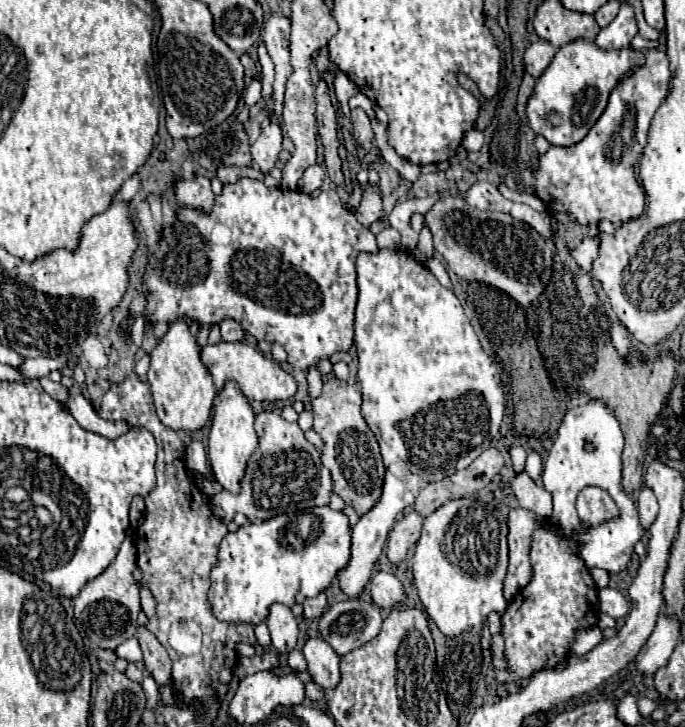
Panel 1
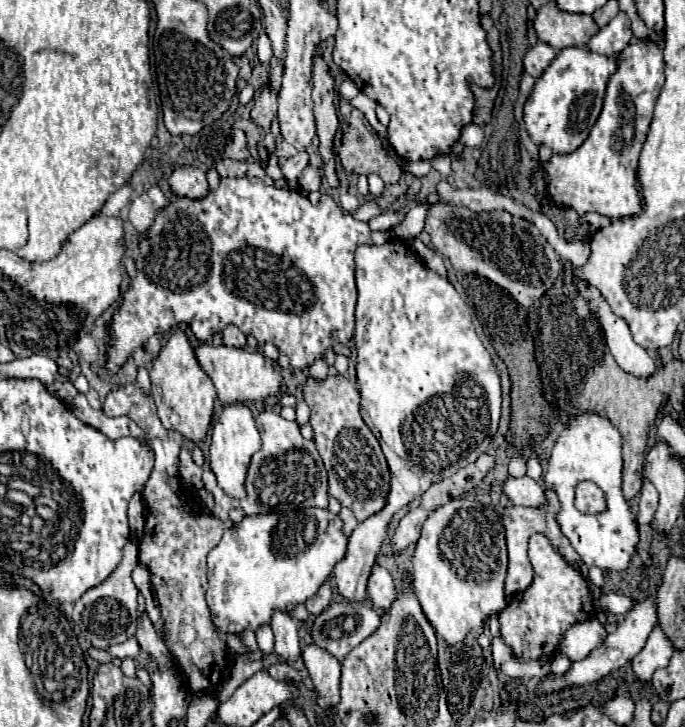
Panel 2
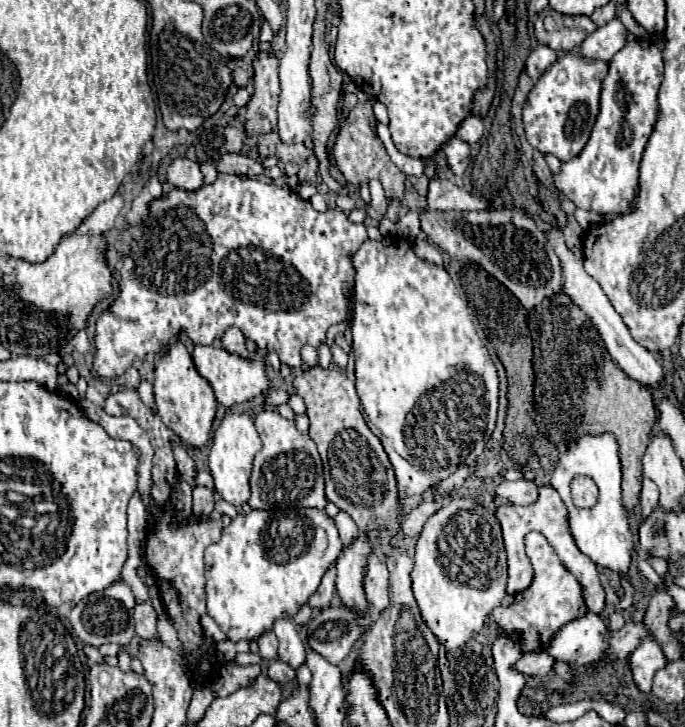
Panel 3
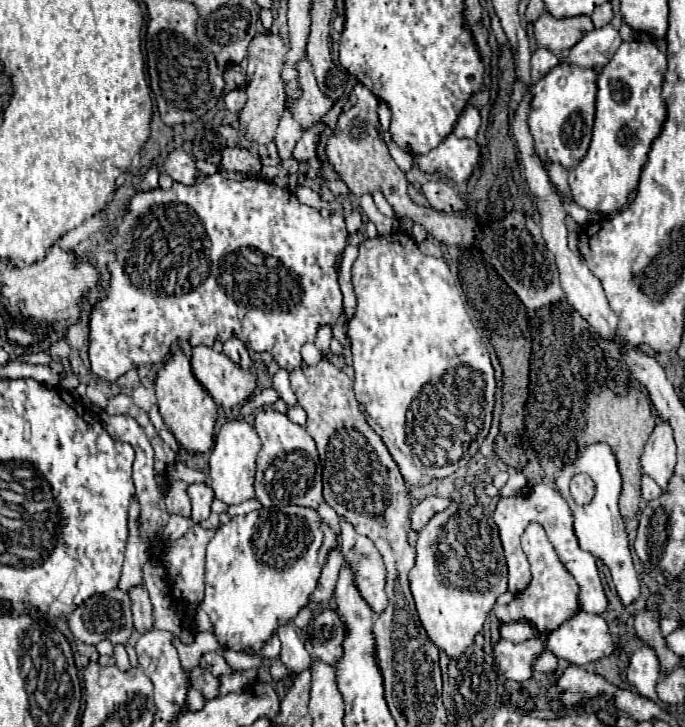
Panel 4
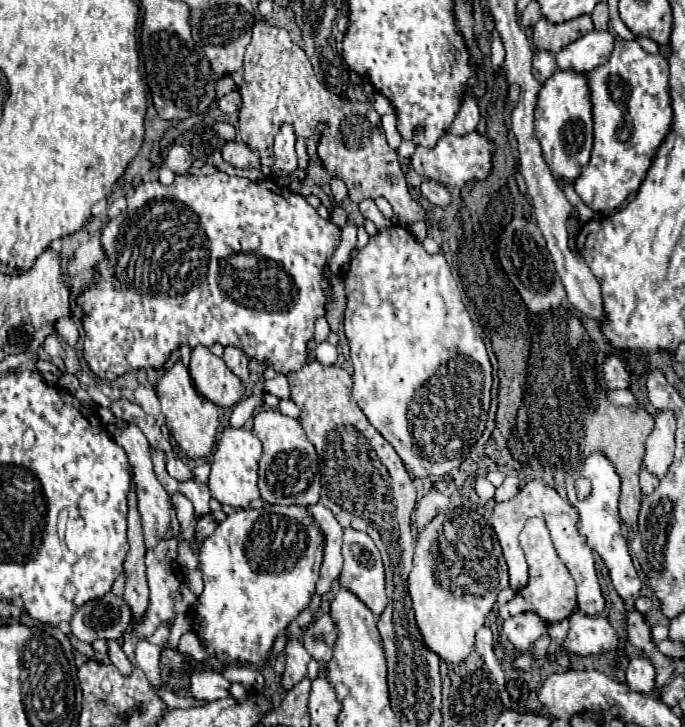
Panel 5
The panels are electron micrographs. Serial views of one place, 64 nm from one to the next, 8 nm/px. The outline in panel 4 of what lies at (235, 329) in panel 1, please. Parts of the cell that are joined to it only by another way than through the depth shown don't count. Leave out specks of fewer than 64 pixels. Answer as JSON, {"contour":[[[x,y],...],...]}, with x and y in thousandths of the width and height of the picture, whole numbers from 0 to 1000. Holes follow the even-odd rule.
{"contour":[[[345,462],[327,470],[327,487],[330,487],[336,495],[342,495],[345,501],[350,501],[353,506],[365,506],[365,501],[368,501],[356,470],[353,470],[350,465],[345,465]]]}

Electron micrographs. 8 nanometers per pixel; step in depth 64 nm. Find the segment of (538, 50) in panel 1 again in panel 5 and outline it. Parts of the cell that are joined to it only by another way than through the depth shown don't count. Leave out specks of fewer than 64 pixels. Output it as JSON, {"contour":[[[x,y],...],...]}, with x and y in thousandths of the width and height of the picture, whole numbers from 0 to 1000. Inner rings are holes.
{"contour":[[[782,69],[780,72],[780,85],[777,85],[777,102],[785,113],[794,113],[800,105],[806,105],[812,99],[812,83],[809,74],[803,74],[800,69]]]}

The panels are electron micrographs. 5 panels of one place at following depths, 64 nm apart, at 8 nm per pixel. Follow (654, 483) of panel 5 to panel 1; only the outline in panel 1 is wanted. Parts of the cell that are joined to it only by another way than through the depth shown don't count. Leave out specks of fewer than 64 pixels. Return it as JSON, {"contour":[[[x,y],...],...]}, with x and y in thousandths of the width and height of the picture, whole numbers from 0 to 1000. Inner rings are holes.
{"contour":[[[937,671],[931,682],[931,704],[934,704],[934,721],[946,729],[961,710],[961,691],[958,682],[952,682],[949,671]]]}

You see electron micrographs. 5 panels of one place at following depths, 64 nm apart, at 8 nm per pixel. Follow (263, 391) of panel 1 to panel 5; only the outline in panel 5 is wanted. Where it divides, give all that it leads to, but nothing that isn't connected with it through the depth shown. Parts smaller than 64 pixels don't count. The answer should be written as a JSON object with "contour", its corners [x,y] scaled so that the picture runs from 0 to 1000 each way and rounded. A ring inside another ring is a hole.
{"contour":[[[286,476],[280,481],[274,506],[286,536],[315,558],[339,561],[359,542],[356,525],[330,503],[321,490],[312,490],[301,476]]]}

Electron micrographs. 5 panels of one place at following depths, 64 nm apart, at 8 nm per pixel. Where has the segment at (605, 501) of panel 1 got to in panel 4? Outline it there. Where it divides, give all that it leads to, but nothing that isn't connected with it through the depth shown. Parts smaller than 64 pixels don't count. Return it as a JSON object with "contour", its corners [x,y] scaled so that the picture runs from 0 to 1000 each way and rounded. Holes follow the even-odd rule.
{"contour":[[[841,652],[832,663],[832,677],[835,677],[835,685],[841,688],[841,693],[861,693],[864,682],[870,680],[870,669],[864,666],[861,655]]]}

